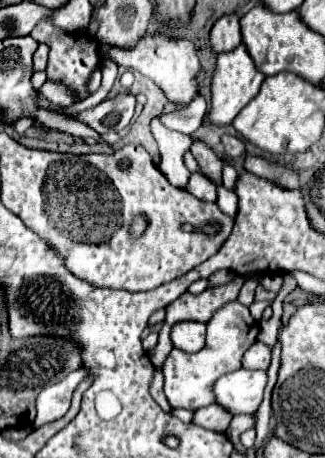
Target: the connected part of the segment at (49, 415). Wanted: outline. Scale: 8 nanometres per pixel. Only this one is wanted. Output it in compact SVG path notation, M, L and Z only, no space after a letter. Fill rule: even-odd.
M78 368L72 374L68 374L62 382L44 388L36 398L38 414L36 414L34 424L42 426L42 424L48 424L48 422L62 418L66 414L66 410L70 408L70 398L72 398L74 388L78 386L78 382L82 378L86 378L86 374L88 372L84 368Z

